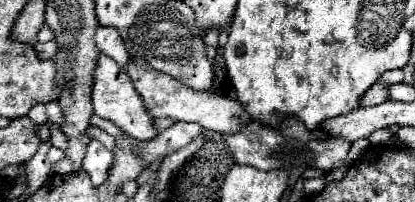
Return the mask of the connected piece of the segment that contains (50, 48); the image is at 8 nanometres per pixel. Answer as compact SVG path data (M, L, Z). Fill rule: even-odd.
M51 40L51 42L37 42L33 48L35 48L37 56L39 56L39 58L43 58L43 60L53 58L53 56L55 56L55 52L57 52L57 44L55 44L53 40Z

